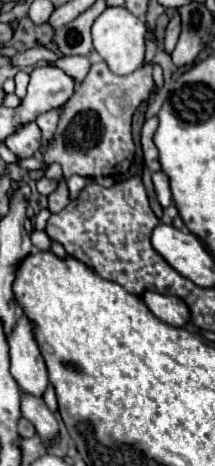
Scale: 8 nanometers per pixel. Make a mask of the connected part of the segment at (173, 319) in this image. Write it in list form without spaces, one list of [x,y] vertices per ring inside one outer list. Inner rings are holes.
[[[146,290],[142,294],[142,300],[146,302],[146,306],[152,310],[156,318],[160,318],[170,326],[184,326],[190,320],[188,306],[176,296],[166,296],[166,294]]]

